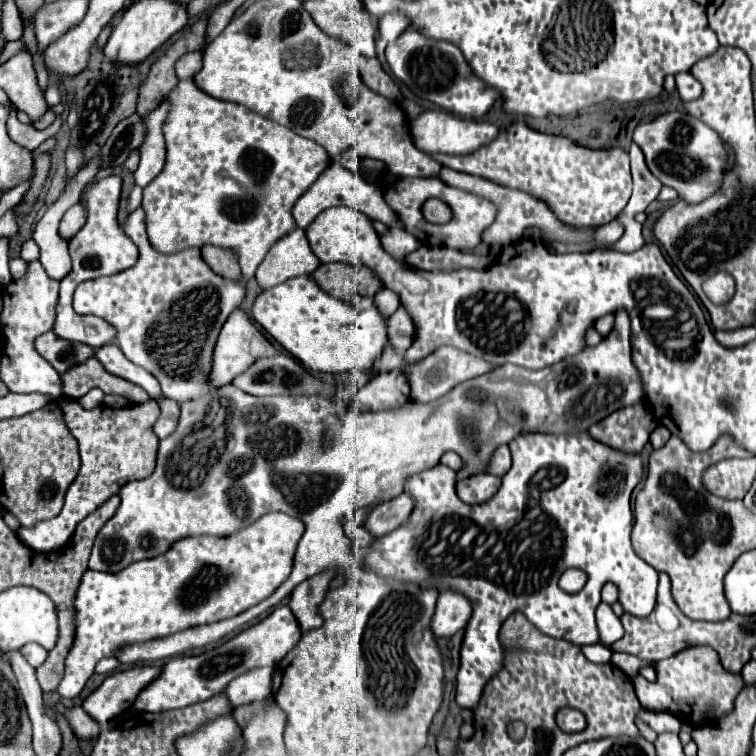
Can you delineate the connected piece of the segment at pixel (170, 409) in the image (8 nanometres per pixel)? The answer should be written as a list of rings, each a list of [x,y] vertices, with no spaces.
[[[162,398],[162,400],[158,400],[158,404],[160,404],[162,414],[160,414],[158,422],[154,424],[154,432],[156,432],[158,438],[166,438],[178,426],[178,420],[180,420],[180,404],[176,400],[170,400],[170,398]]]

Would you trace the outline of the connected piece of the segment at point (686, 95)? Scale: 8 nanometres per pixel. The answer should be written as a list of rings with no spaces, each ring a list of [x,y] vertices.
[[[684,72],[684,74],[676,76],[676,88],[678,88],[680,98],[684,102],[698,100],[702,96],[702,84],[690,72]]]

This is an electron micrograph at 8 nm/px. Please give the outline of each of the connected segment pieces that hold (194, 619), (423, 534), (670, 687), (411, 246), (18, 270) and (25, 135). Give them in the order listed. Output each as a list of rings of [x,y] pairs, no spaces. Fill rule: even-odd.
[[[274,510],[260,520],[256,520],[250,528],[242,528],[240,532],[228,538],[216,536],[196,536],[178,540],[168,552],[152,558],[140,560],[116,574],[88,570],[82,576],[78,594],[76,594],[76,638],[66,658],[66,672],[58,686],[62,698],[74,698],[82,692],[86,680],[94,674],[96,664],[102,658],[116,656],[116,650],[124,646],[142,644],[154,638],[164,638],[176,634],[180,630],[218,622],[224,618],[232,618],[238,612],[244,612],[264,598],[268,598],[292,572],[296,546],[304,534],[304,524],[298,518],[282,514]]]
[[[582,430],[582,432],[578,432],[578,434],[540,434],[540,432],[538,432],[538,434],[520,434],[520,436],[514,438],[508,446],[510,446],[510,450],[512,450],[512,468],[502,476],[502,486],[500,486],[500,490],[492,496],[492,500],[488,500],[488,502],[484,502],[484,504],[476,504],[476,506],[464,504],[464,502],[456,496],[456,490],[454,490],[454,484],[456,484],[456,474],[454,474],[454,470],[448,468],[448,466],[444,466],[444,464],[438,464],[438,466],[434,466],[432,470],[424,470],[424,472],[412,476],[412,480],[408,480],[408,484],[406,484],[406,488],[404,488],[404,490],[406,490],[408,494],[412,494],[414,500],[416,500],[416,508],[414,508],[410,520],[404,522],[404,524],[402,524],[400,528],[396,528],[394,532],[390,532],[390,534],[378,538],[376,544],[372,544],[372,548],[364,548],[364,550],[360,548],[360,550],[356,550],[356,554],[358,554],[360,558],[366,556],[368,552],[374,552],[374,550],[380,552],[382,558],[394,566],[394,570],[396,570],[394,578],[398,578],[398,580],[410,580],[410,582],[416,582],[416,584],[420,584],[420,586],[424,586],[424,588],[428,588],[428,586],[434,586],[434,588],[438,588],[438,590],[452,588],[452,590],[458,590],[458,592],[466,594],[466,596],[472,600],[474,612],[472,612],[470,624],[466,626],[466,634],[464,634],[464,642],[462,642],[462,650],[460,650],[458,684],[456,684],[456,692],[458,692],[458,694],[456,694],[456,702],[458,702],[458,706],[470,708],[470,710],[478,706],[480,696],[482,696],[482,692],[484,692],[484,684],[488,684],[488,682],[496,676],[496,672],[502,670],[504,654],[502,654],[502,644],[500,644],[498,634],[500,634],[502,622],[504,622],[512,612],[522,610],[522,612],[526,614],[526,618],[528,618],[542,634],[548,634],[548,636],[554,636],[554,638],[564,638],[564,640],[570,640],[570,642],[574,642],[574,644],[584,646],[584,644],[596,644],[598,640],[600,640],[595,611],[596,606],[600,604],[600,590],[602,590],[602,586],[604,586],[606,582],[614,582],[614,584],[618,586],[618,590],[620,590],[620,598],[618,598],[618,600],[622,602],[624,610],[630,612],[630,614],[634,614],[634,616],[640,616],[640,618],[642,618],[642,616],[648,616],[648,614],[654,610],[654,604],[656,604],[658,572],[656,572],[648,562],[644,562],[644,560],[634,552],[634,548],[632,548],[632,544],[630,544],[630,532],[632,532],[630,494],[632,494],[632,490],[636,488],[636,484],[640,482],[640,478],[642,478],[642,474],[644,474],[644,460],[642,460],[642,454],[626,454],[626,452],[620,452],[620,450],[616,450],[616,448],[610,448],[608,444],[602,444],[602,442],[594,440],[586,430]],[[470,514],[472,514],[474,538],[470,540],[470,544],[462,546],[462,544],[460,544],[460,538],[462,538],[462,534],[464,534],[466,530],[470,530]],[[432,546],[438,546],[438,550],[440,550],[438,556],[430,556],[430,548],[432,548]],[[568,568],[580,568],[580,570],[584,570],[584,572],[588,574],[588,582],[586,582],[584,590],[580,590],[580,592],[576,592],[576,594],[566,594],[564,590],[560,590],[558,578],[560,578],[560,574],[562,574],[564,570],[568,570]]]
[[[708,646],[688,648],[668,660],[660,660],[658,664],[660,666],[656,666],[656,674],[658,674],[658,668],[660,668],[660,674],[656,682],[648,682],[642,676],[636,676],[632,680],[642,708],[650,712],[670,712],[692,728],[712,726],[712,722],[716,724],[722,716],[730,714],[734,710],[736,696],[746,686],[742,680],[742,674],[734,674],[726,670],[720,664],[716,652]]]
[[[392,228],[392,230],[388,230],[386,234],[382,234],[380,236],[382,240],[382,246],[384,246],[384,250],[390,254],[390,256],[394,256],[396,260],[404,260],[404,256],[406,254],[410,254],[412,250],[416,250],[418,246],[420,246],[420,242],[410,234],[410,232],[406,232],[406,230],[398,230],[398,228]]]
[[[14,258],[10,260],[10,274],[14,280],[20,280],[20,276],[24,276],[28,270],[28,262],[22,258]]]
[[[16,112],[10,114],[8,118],[8,134],[12,136],[12,140],[16,140],[18,144],[24,144],[24,148],[28,150],[36,150],[46,138],[55,136],[62,125],[62,116],[58,115],[55,121],[42,131],[36,130],[32,124],[20,124],[16,118]]]

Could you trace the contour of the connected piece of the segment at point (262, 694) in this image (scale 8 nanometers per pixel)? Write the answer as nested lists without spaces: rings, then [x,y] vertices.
[[[264,666],[264,668],[248,670],[248,672],[240,674],[236,680],[232,680],[228,684],[226,692],[228,692],[228,698],[232,700],[234,708],[270,696],[270,692],[272,692],[272,674],[274,674],[274,668]]]

